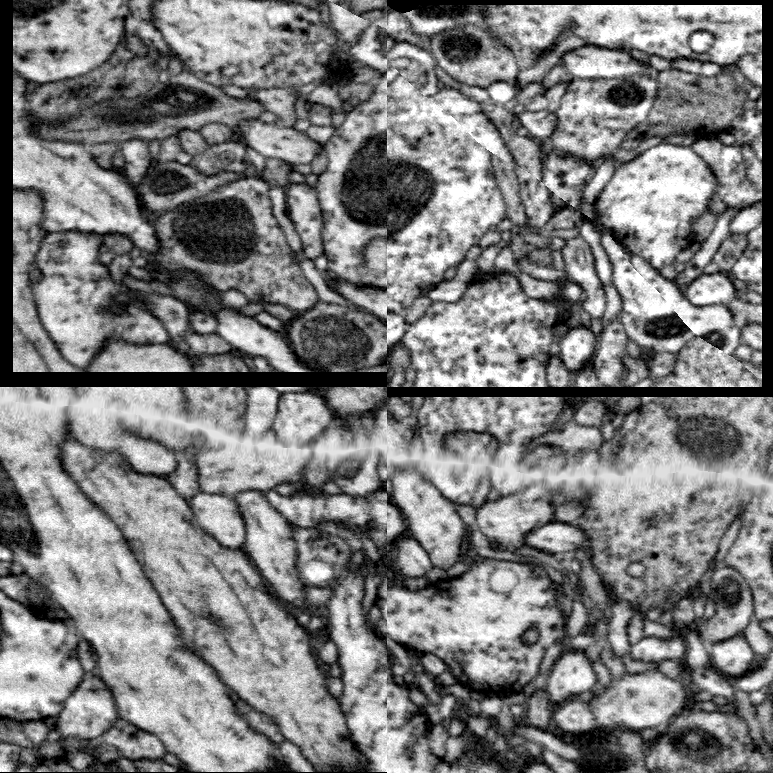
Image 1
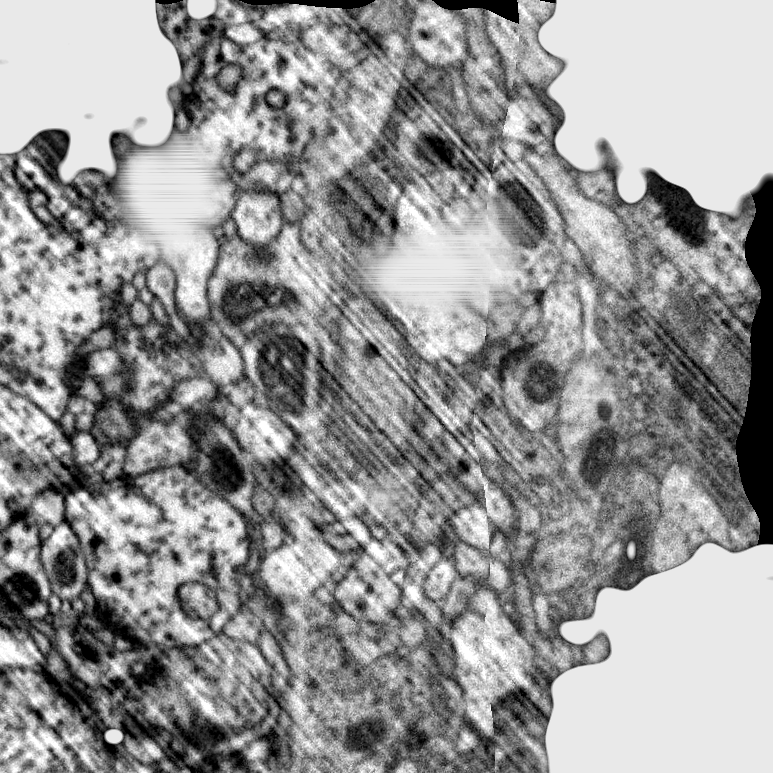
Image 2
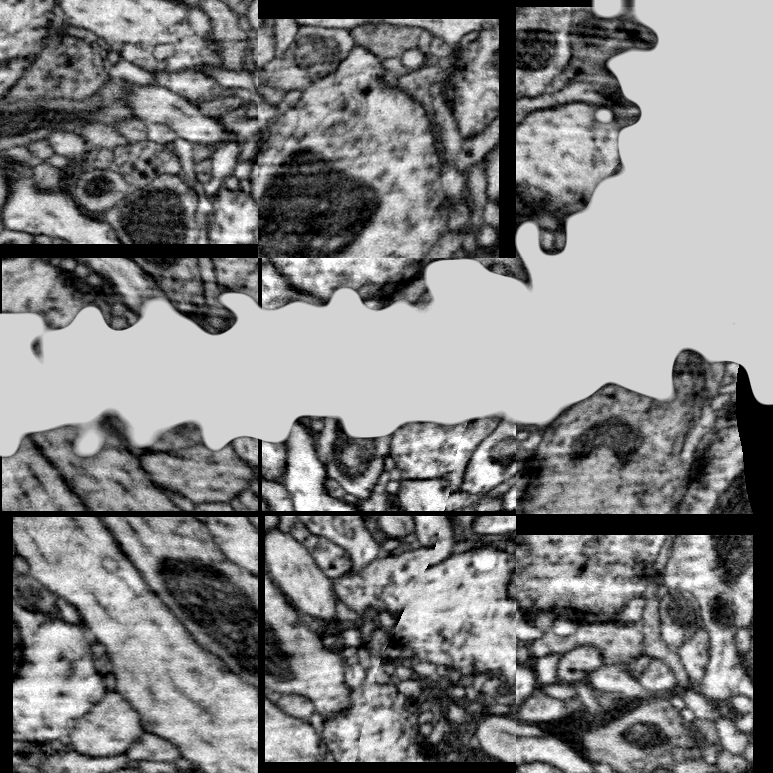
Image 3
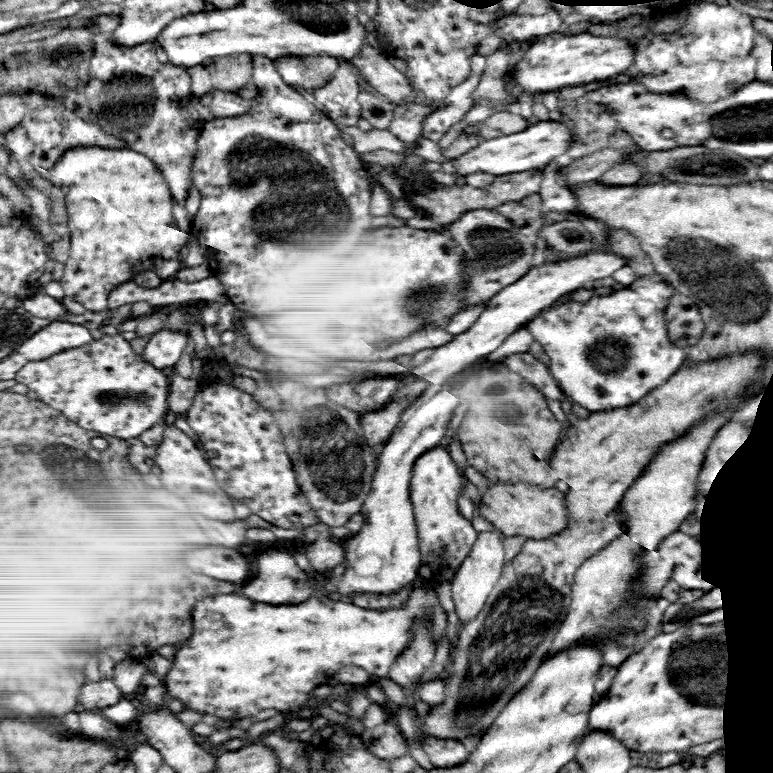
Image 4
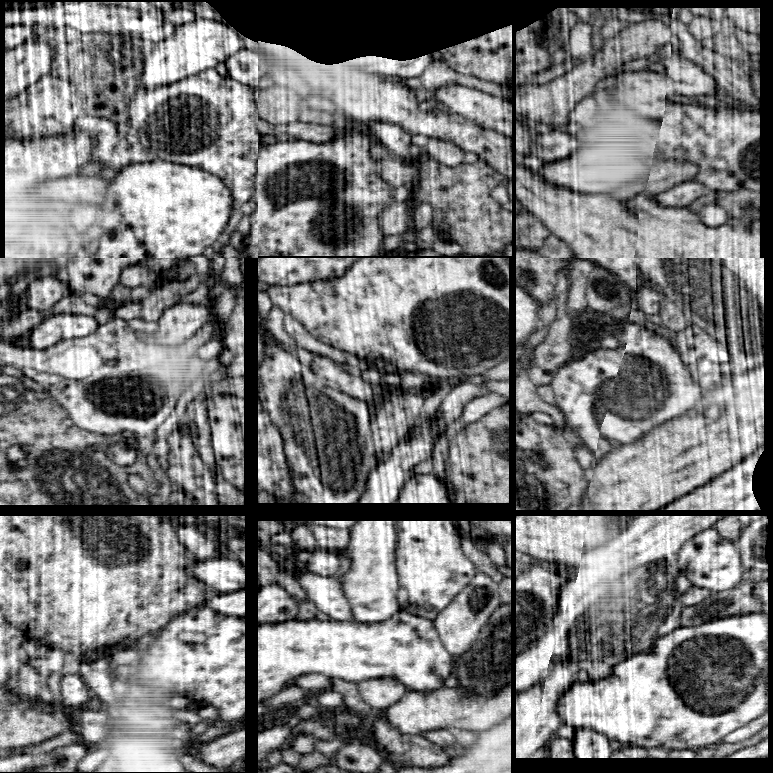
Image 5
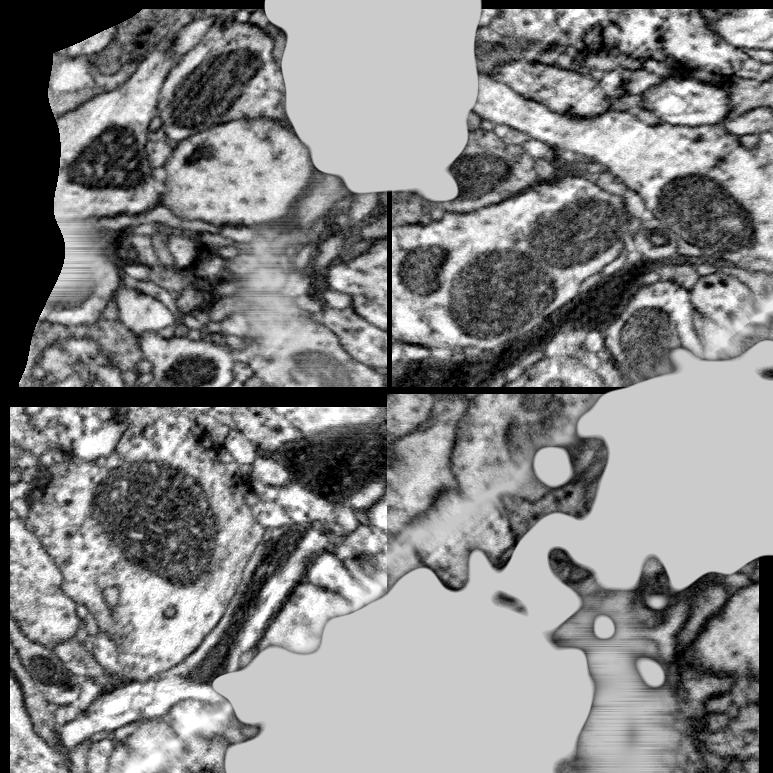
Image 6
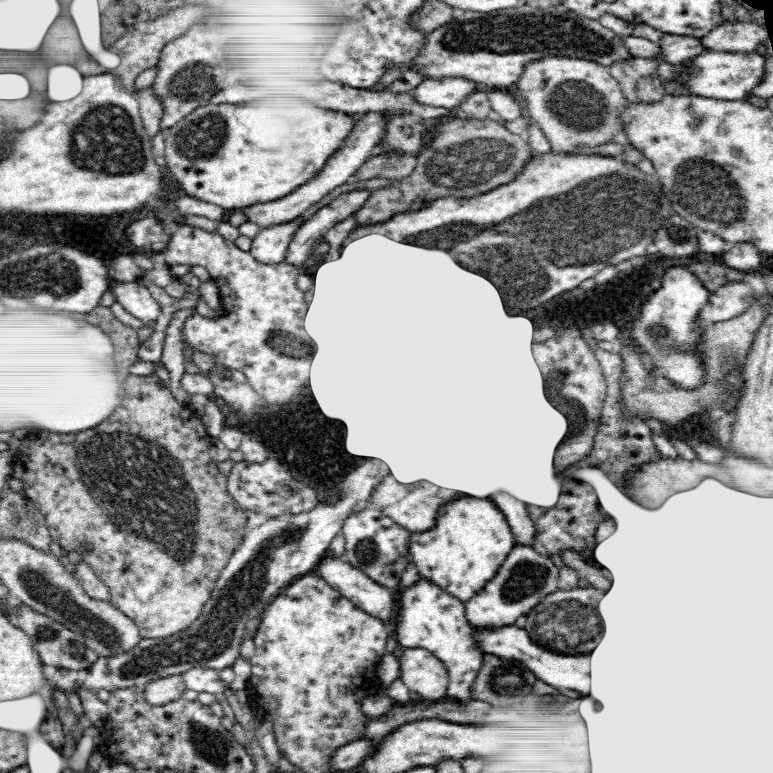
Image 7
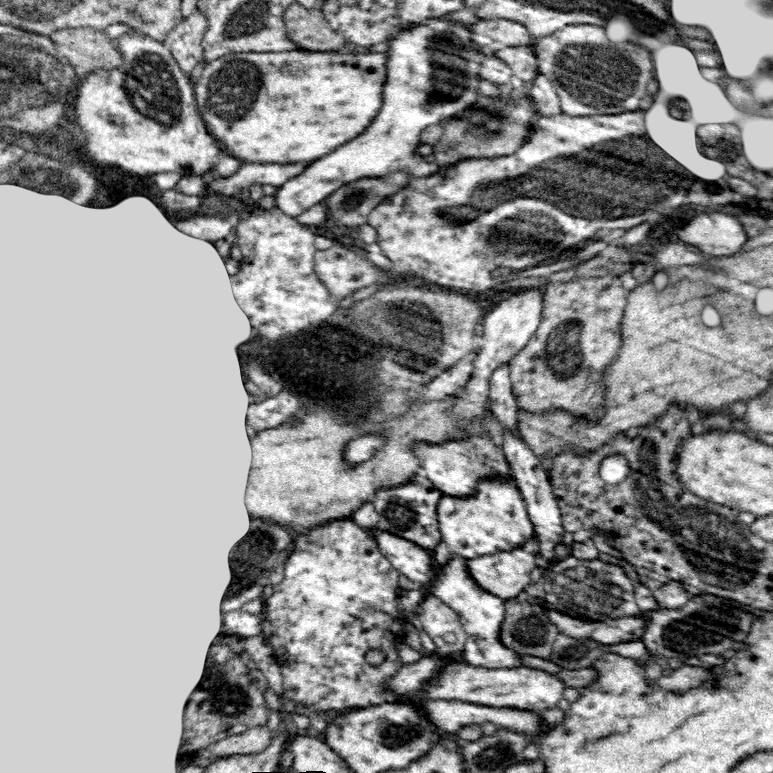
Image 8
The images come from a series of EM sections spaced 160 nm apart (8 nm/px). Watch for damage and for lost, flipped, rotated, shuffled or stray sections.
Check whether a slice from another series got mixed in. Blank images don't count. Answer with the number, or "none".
2

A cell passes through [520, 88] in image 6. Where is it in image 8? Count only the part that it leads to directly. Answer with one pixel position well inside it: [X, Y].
[596, 71]

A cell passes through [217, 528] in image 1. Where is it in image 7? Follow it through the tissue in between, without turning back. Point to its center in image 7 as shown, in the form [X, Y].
[526, 577]

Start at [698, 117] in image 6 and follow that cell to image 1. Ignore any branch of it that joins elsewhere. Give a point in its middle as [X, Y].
[269, 140]

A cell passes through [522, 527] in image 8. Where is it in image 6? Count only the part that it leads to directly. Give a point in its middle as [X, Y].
[456, 539]

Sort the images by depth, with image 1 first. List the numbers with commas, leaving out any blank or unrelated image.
1, 3, 4, 5, 6, 7, 8

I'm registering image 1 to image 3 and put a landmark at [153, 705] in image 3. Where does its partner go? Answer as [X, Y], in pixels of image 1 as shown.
[134, 691]

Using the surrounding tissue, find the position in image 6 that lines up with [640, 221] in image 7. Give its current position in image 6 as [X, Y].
[632, 228]

